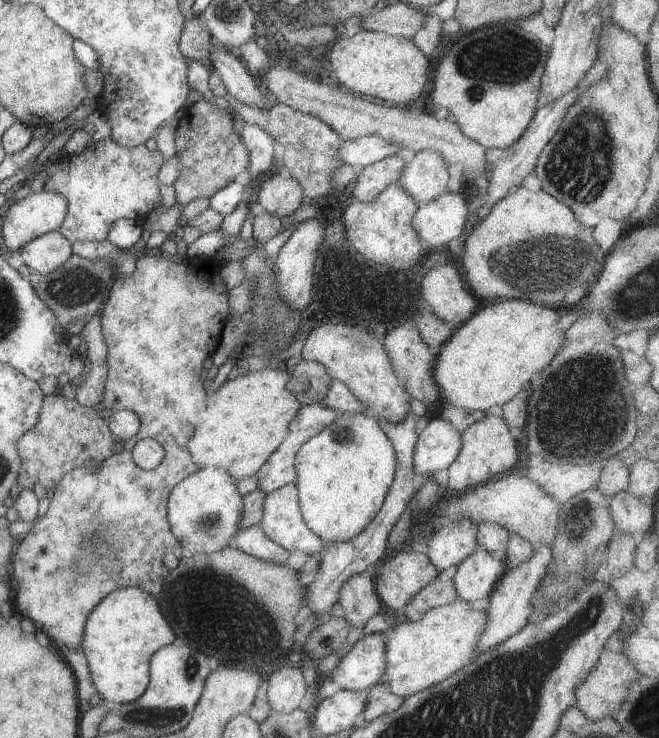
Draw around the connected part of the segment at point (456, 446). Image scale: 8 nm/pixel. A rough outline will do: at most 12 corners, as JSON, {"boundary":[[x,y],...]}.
{"boundary":[[434,418],[420,434],[414,470],[446,470],[462,450],[462,434]]}

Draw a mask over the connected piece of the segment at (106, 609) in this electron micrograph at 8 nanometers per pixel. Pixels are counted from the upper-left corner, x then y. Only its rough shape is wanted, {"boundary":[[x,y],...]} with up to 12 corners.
{"boundary":[[105,596],[82,651],[105,702],[146,692],[150,658],[176,642],[156,597]]}

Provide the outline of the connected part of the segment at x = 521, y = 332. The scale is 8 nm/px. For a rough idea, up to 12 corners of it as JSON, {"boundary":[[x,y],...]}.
{"boundary":[[490,302],[436,355],[442,402],[486,413],[564,348],[564,308]]}

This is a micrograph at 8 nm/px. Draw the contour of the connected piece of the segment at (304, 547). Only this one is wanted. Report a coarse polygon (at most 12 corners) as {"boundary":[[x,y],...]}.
{"boundary":[[295,483],[265,495],[259,527],[307,557],[325,544],[308,528]]}

